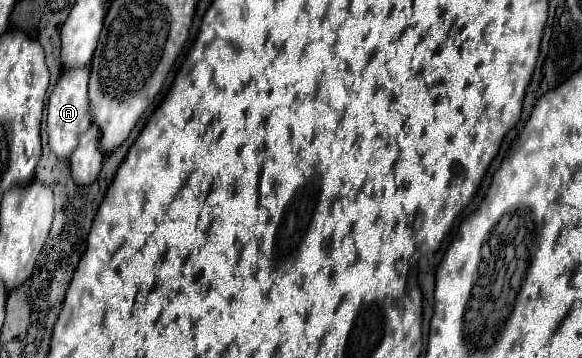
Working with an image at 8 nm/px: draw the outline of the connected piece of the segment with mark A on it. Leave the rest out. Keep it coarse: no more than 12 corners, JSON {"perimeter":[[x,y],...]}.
{"perimeter":[[88,67],[64,69],[48,99],[48,145],[68,159],[92,125]]}

